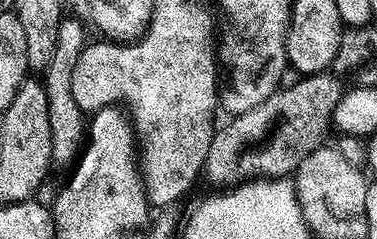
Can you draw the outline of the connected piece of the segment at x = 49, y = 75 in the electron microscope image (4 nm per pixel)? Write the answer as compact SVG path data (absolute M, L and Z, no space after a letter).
M65 17L58 25L58 49L54 49L54 57L50 57L50 65L43 68L42 82L46 89L46 105L50 113L50 137L57 156L77 154L86 133L86 115L80 112L81 100L74 97L72 79L74 68L78 66L78 57L82 57L90 36L76 19Z

